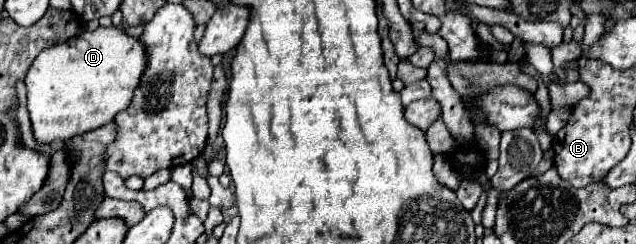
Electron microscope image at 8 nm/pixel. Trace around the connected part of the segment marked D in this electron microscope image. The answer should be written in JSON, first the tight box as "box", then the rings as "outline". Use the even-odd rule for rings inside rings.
{"box":[24,27,146,145],"outline":[[[98,27],[96,31],[84,31],[80,37],[72,37],[60,45],[44,49],[34,59],[24,79],[28,89],[26,107],[36,143],[52,145],[58,141],[68,141],[70,137],[112,123],[114,115],[130,105],[140,75],[144,73],[144,67],[146,67],[144,45],[136,37],[126,35],[120,27],[108,27],[108,29]]]}

